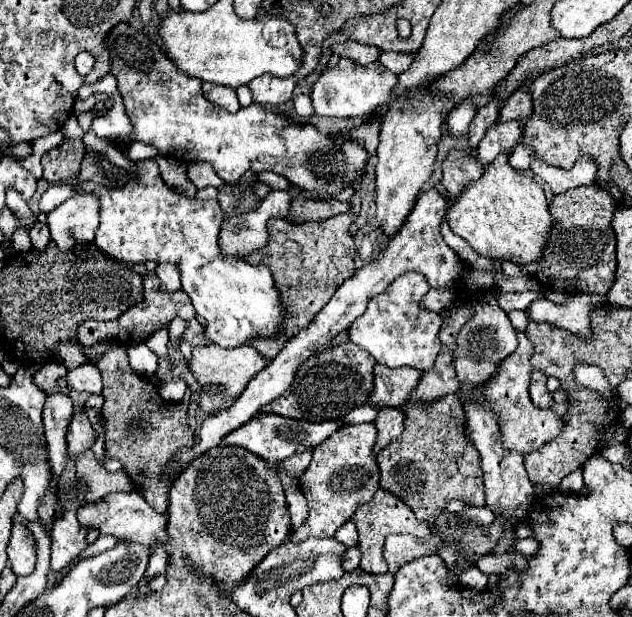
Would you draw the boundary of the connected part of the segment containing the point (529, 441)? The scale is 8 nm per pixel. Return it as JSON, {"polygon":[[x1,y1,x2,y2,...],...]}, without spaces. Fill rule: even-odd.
{"polygon":[[517,331,517,339,519,339,519,345,513,351,513,355,509,355,499,365,497,373,491,379,487,379,487,383,483,383,481,387,477,387,473,391,473,397,477,399,477,403,481,403,483,407,491,409,497,415,497,425,499,425,503,447,519,451,521,455,527,455,527,453,535,451,537,447,543,447,545,443,549,443,561,435,563,417,551,409,533,407,533,403,529,399,529,389,527,389,529,377,533,371,533,367,529,363,529,357,533,353,533,345,525,337,525,333,521,333,521,331]]}

